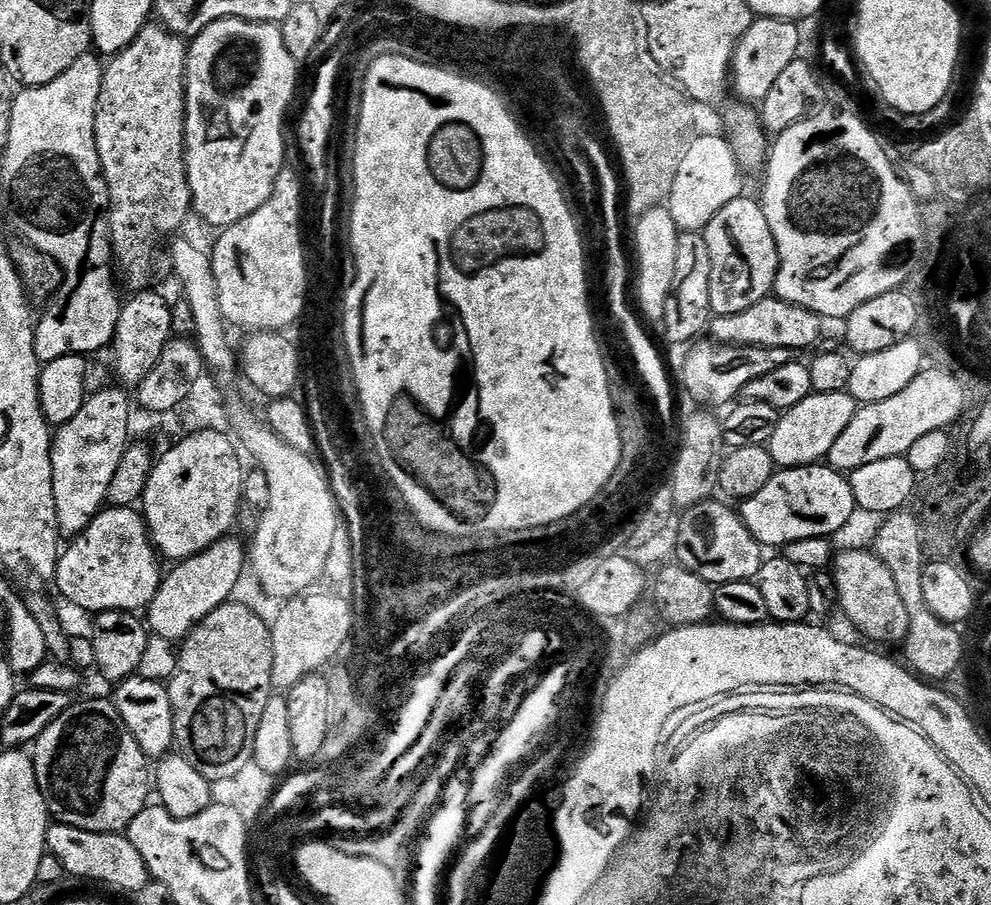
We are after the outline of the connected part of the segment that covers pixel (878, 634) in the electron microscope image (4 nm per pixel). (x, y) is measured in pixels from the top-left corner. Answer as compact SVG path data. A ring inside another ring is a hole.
M852 548L849 552L837 551L834 556L834 579L839 611L848 615L848 620L864 636L877 640L880 644L903 645L910 630L910 614L902 606L902 594L894 586L894 574L886 570L875 551L863 552Z

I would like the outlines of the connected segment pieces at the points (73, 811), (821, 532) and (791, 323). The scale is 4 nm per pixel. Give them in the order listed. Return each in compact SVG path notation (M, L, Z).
M111 699L84 700L73 703L31 745L30 755L34 762L34 774L46 798L49 817L61 824L69 824L87 832L123 833L138 818L143 808L149 807L150 760L144 756L138 742L126 728L116 705Z
M823 463L807 464L805 468L781 468L770 478L770 482L766 482L766 486L762 486L762 490L758 490L758 494L754 494L749 500L743 501L738 508L739 514L744 520L744 525L750 530L750 534L754 534L754 538L765 549L780 550L794 542L802 542L806 538L832 538L835 532L840 532L852 520L852 515L857 515L856 499L854 498L854 490L848 485L848 476L843 472L838 472L834 468L829 468Z
M769 298L742 310L742 314L718 316L710 325L710 336L717 344L736 344L739 348L799 348L815 349L820 340L821 317L810 310Z

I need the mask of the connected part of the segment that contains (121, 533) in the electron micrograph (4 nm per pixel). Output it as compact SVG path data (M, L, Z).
M105 507L92 519L88 529L69 544L72 545L60 553L54 584L74 607L91 614L108 611L136 614L147 609L154 594L158 594L162 560L143 515L135 507Z

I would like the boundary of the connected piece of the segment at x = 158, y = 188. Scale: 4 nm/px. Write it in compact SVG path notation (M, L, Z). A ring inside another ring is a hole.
M149 22L134 38L129 48L111 57L104 70L102 94L98 94L98 110L94 118L94 134L98 158L102 162L104 177L112 206L108 224L112 228L112 250L119 271L128 275L136 290L149 287L152 259L163 236L171 237L188 220L193 211L192 191L188 181L188 166L184 161L184 135L186 134L186 98L184 79L188 65L188 44L185 37L176 36L156 22Z

